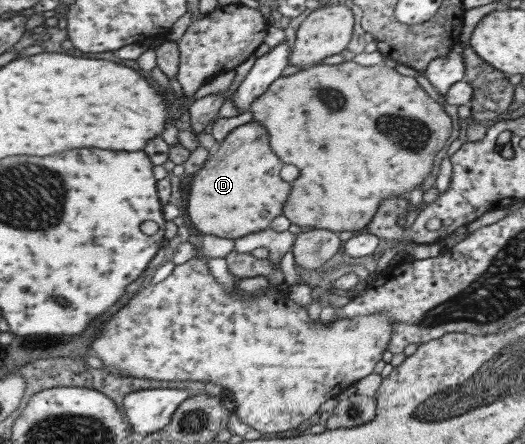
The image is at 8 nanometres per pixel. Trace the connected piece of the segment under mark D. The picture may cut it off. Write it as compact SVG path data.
M251 120L236 127L192 176L185 211L192 227L201 235L233 240L265 230L274 217L282 214L282 203L290 191L290 185L278 177L280 169L282 161L270 151L260 123Z

